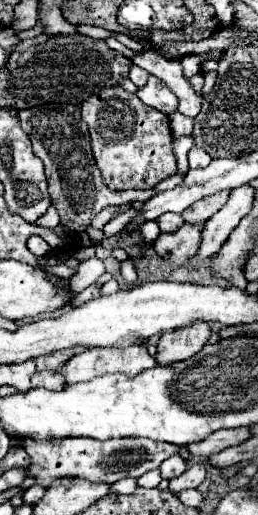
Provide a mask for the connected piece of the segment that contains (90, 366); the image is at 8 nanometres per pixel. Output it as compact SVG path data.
M142 344L128 346L126 350L88 348L82 354L72 356L62 368L58 368L58 374L64 378L66 384L74 384L116 372L126 376L136 376L142 370L152 368L154 364L156 360L148 354L146 346Z

